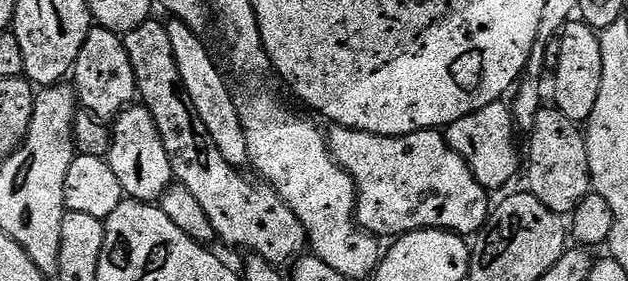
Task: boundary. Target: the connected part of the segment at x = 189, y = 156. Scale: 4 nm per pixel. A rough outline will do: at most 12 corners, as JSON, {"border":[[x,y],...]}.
{"border":[[167,26],[123,36],[175,182],[217,240],[277,265],[306,247],[269,183],[226,165]]}

